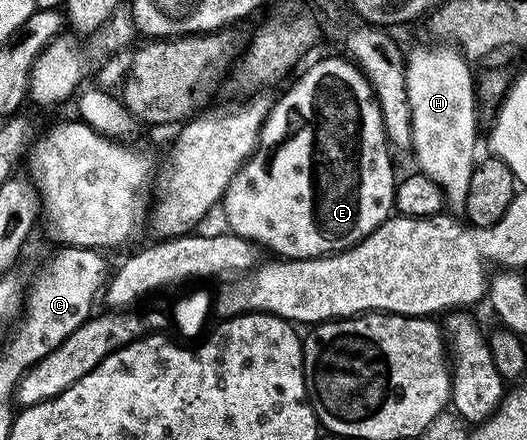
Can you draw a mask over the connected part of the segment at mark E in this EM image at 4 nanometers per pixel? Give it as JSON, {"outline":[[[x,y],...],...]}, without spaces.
{"outline":[[[344,55],[342,57],[324,57],[321,61],[314,62],[277,101],[274,101],[268,110],[267,117],[264,118],[264,124],[260,127],[258,144],[253,149],[251,157],[245,160],[244,165],[230,179],[230,185],[222,200],[224,217],[228,220],[229,227],[232,228],[229,230],[235,236],[242,237],[257,246],[265,245],[266,248],[273,249],[276,252],[273,254],[284,259],[324,257],[328,254],[340,253],[366,239],[383,221],[393,216],[398,173],[392,170],[391,152],[393,153],[393,150],[384,133],[384,120],[380,114],[380,105],[376,102],[376,91],[368,82],[364,70]]]}

